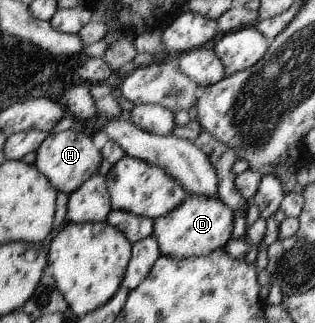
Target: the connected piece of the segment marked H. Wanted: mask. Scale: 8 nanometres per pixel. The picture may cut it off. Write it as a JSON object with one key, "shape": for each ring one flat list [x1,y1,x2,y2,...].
{"shape":[[65,130,49,133,38,147,34,165,57,191,70,195,98,172,102,161,101,151,96,149,91,136,83,131]]}

